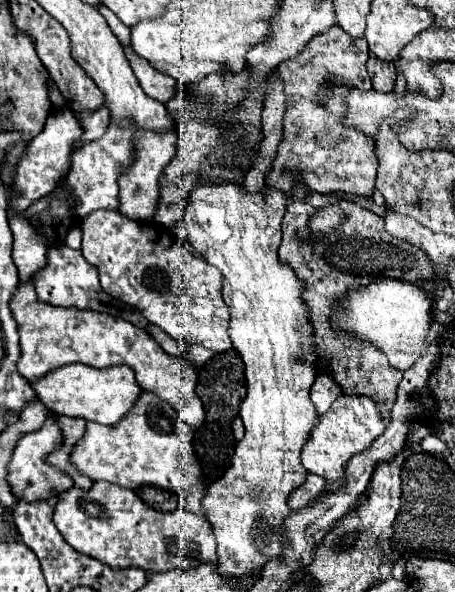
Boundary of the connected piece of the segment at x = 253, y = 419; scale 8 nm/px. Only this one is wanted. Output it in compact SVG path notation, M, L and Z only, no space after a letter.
M232 182L232 184L220 184L220 186L202 186L202 188L196 188L194 192L190 192L190 198L188 198L188 204L186 204L186 210L184 210L184 216L180 220L180 224L186 228L188 232L188 240L192 244L192 248L204 256L204 260L212 266L216 266L222 274L224 274L224 288L222 288L222 294L224 294L224 302L228 304L230 308L230 340L232 340L232 346L238 350L238 354L242 356L242 362L246 364L246 382L248 382L248 394L244 398L244 402L240 404L240 416L244 420L244 428L246 428L246 436L238 442L236 446L236 452L234 452L234 458L230 462L230 466L226 468L226 472L214 480L210 484L210 490L206 492L206 496L202 498L202 510L204 510L204 516L206 520L210 522L212 530L214 530L214 536L216 536L216 544L218 544L218 560L220 560L220 572L226 574L226 576L242 576L246 574L248 570L262 570L266 566L268 560L272 558L278 558L280 556L280 544L278 544L278 532L280 532L280 526L282 526L282 520L290 514L290 508L286 504L290 492L294 488L298 488L302 484L302 480L306 480L306 468L302 466L300 462L300 450L310 434L310 430L314 428L316 424L316 410L308 398L308 392L310 392L310 386L314 384L314 378L316 378L316 354L314 354L314 340L312 340L312 328L308 324L308 306L304 304L302 300L302 284L298 284L298 278L294 276L294 272L288 268L288 266L282 266L280 260L278 260L278 246L280 246L280 240L282 240L282 232L280 232L280 224L282 224L282 218L286 214L286 198L282 192L274 190L274 188L264 188L260 194L256 196L248 196L244 194L242 190L242 184L240 182Z

